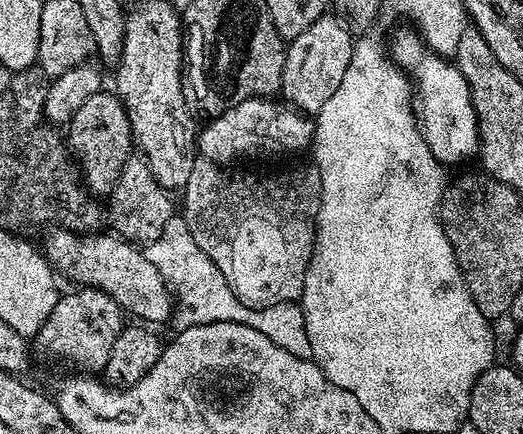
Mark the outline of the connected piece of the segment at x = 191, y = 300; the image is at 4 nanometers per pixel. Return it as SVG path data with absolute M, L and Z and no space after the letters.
M175 213L168 221L168 225L164 225L164 233L160 233L160 237L156 237L151 243L145 244L144 250L148 261L152 261L152 265L156 265L156 269L160 269L160 273L166 279L176 300L176 310L172 319L173 322L178 322L179 328L208 325L209 323L248 325L252 329L264 333L264 337L268 337L268 341L276 341L276 345L280 345L280 349L288 349L288 353L301 359L313 359L312 341L308 341L308 329L301 306L297 302L292 302L271 307L249 307L240 302L234 290L228 285L226 278L218 272L216 265L212 265L208 253L204 253L204 249L200 249L200 245L196 245L196 237L192 237L185 218L181 214Z

